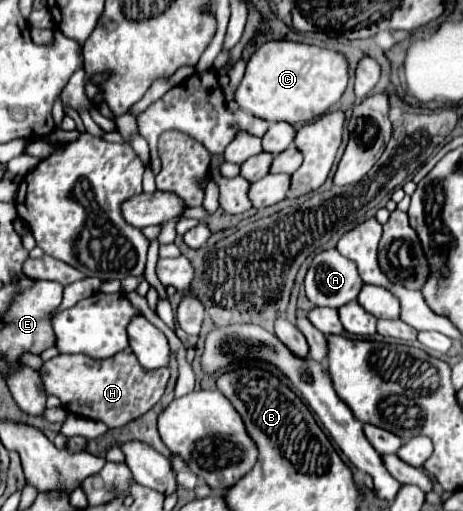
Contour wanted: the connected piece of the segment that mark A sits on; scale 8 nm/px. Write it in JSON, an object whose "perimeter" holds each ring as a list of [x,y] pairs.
{"perimeter":[[[330,249],[314,257],[304,285],[310,303],[340,309],[358,297],[364,283],[354,263],[342,259],[336,249]]]}

